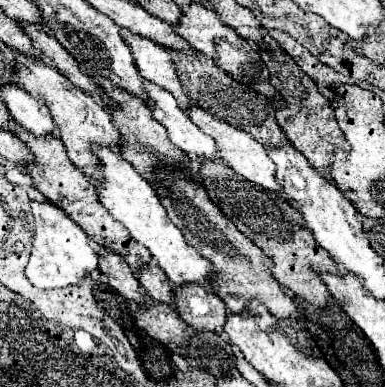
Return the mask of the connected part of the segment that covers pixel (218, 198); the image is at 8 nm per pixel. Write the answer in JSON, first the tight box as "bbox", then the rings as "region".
{"bbox":[200,158,338,306],"region":[[[200,158],[200,176],[202,184],[210,196],[210,200],[224,212],[226,218],[230,218],[236,228],[248,236],[262,252],[272,258],[272,276],[286,288],[290,288],[298,298],[314,304],[314,306],[328,306],[332,302],[328,288],[318,278],[314,270],[326,270],[332,274],[338,274],[334,260],[328,252],[324,252],[316,240],[312,238],[312,232],[304,228],[304,220],[300,214],[278,194],[272,194],[246,178],[240,178],[230,166],[226,166],[222,160],[208,160]]]}

